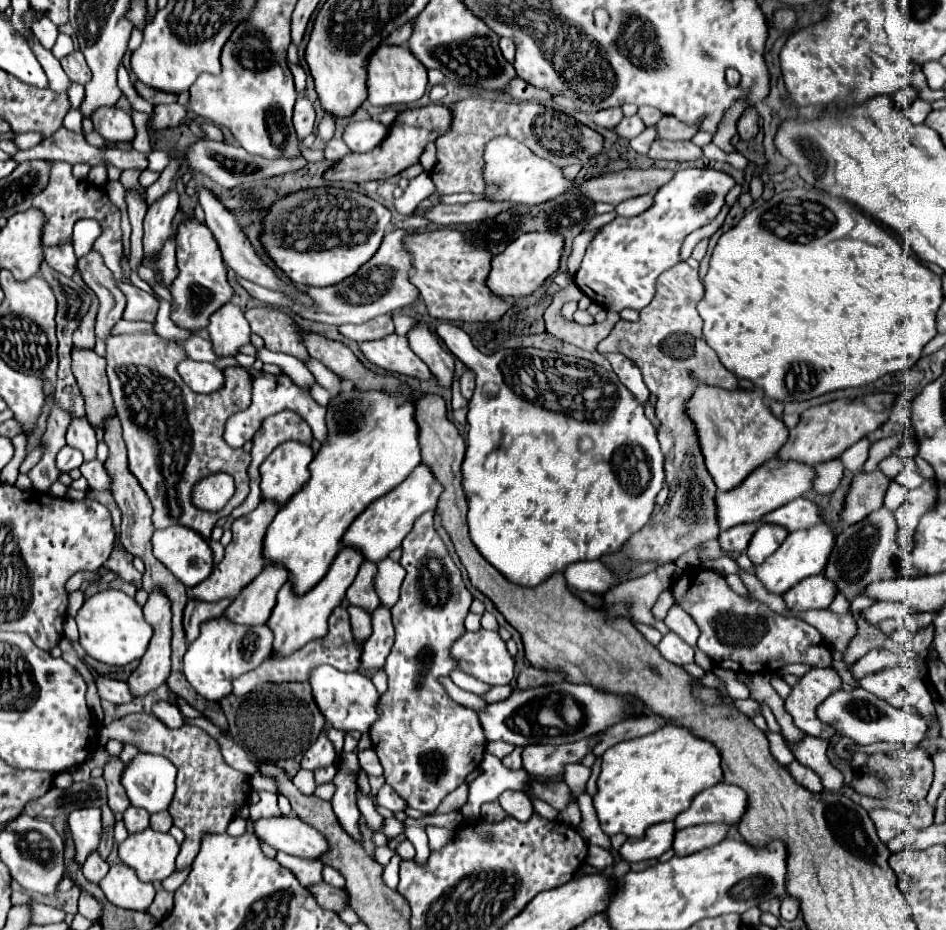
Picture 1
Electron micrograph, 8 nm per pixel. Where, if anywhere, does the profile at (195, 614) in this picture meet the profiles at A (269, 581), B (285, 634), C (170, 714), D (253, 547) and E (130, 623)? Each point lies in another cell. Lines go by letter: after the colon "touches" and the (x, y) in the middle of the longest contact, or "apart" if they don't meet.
A: touches (226, 607)
B: apart
C: apart
D: touches (209, 601)
E: apart

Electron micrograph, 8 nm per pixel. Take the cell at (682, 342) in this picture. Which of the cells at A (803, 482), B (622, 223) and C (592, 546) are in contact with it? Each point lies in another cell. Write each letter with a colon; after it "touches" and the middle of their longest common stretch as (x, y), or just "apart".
A: touches (715, 511)
B: touches (656, 283)
C: touches (663, 457)

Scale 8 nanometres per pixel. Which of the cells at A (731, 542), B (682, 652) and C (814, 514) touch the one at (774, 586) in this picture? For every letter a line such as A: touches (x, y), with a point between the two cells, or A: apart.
A: apart
B: apart
C: touches (807, 528)

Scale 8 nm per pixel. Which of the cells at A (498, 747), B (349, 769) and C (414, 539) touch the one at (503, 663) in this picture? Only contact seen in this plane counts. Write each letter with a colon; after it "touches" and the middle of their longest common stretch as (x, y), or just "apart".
A: apart
B: apart
C: touches (453, 654)

